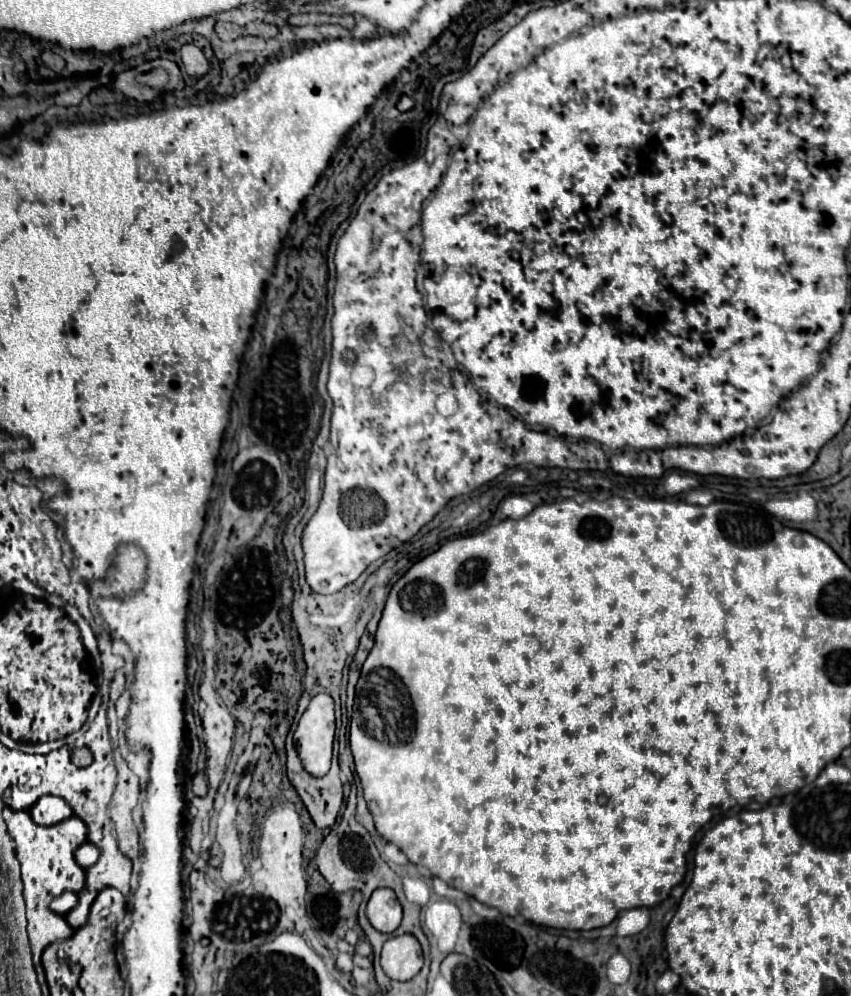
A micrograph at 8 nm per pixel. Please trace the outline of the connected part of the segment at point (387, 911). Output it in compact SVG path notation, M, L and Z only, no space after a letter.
M377 888L367 904L367 918L371 926L379 932L395 932L395 928L401 924L401 904L393 890L389 888Z

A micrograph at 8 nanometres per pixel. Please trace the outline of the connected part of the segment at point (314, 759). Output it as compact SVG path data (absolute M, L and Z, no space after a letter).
M323 692L317 694L295 730L295 746L305 770L313 776L325 776L331 764L335 736L335 702Z

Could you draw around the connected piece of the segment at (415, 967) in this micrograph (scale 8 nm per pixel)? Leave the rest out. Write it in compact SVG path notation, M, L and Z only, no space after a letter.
M413 934L393 936L383 944L381 966L393 980L411 980L423 966L423 950Z

